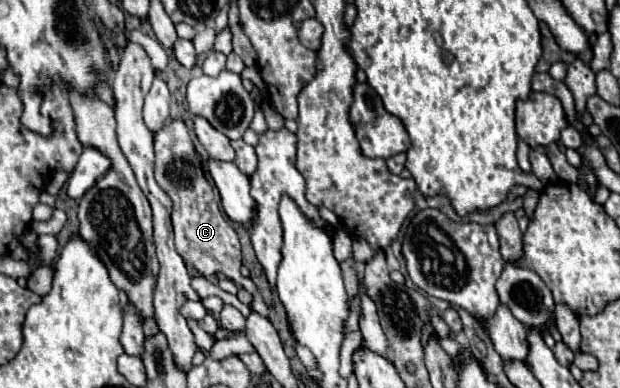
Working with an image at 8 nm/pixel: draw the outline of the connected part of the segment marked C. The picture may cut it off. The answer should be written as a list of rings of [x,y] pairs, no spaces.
[[[174,118],[166,120],[166,124],[154,134],[154,154],[156,154],[154,178],[158,186],[172,200],[172,226],[176,234],[178,254],[200,276],[210,278],[210,272],[220,272],[226,278],[240,284],[242,288],[246,288],[254,296],[252,310],[262,316],[268,316],[268,306],[264,304],[256,286],[252,284],[252,280],[240,274],[240,266],[242,266],[240,240],[220,210],[220,200],[214,192],[214,186],[206,178],[206,170],[202,164],[204,160],[194,148],[188,126],[182,120],[174,120]]]

